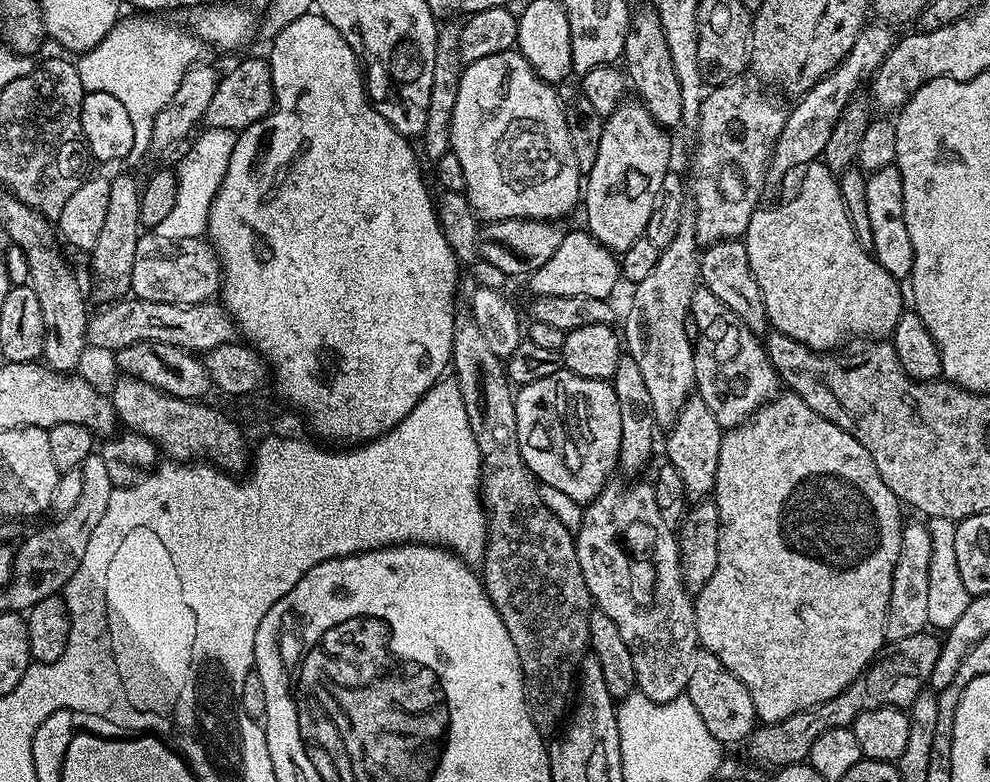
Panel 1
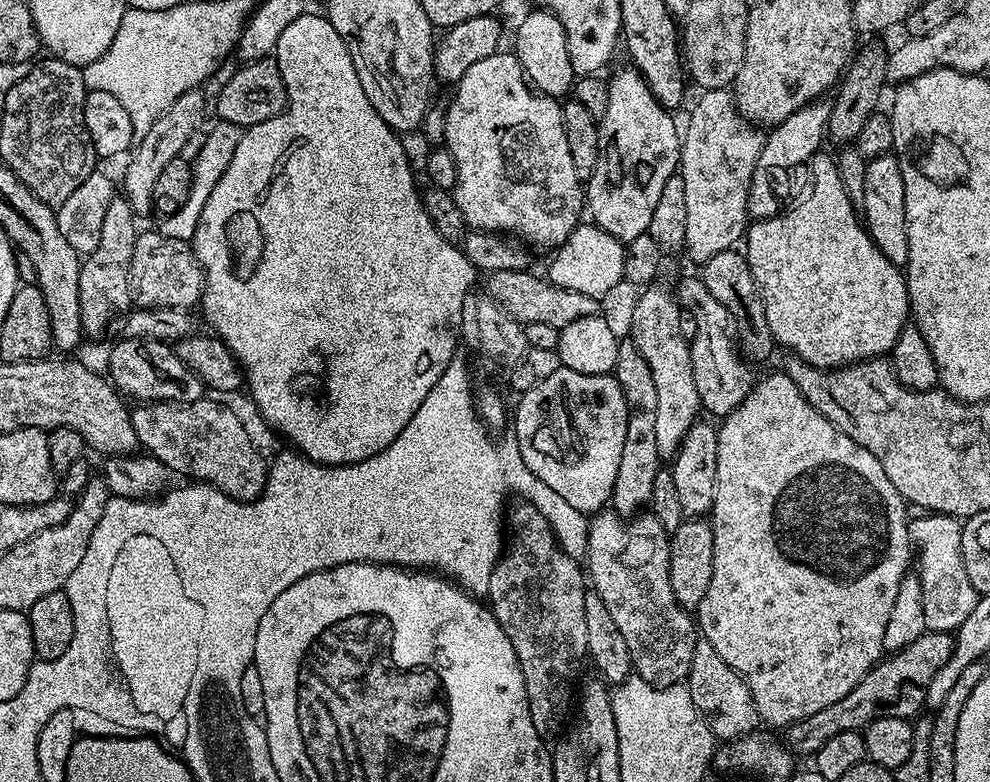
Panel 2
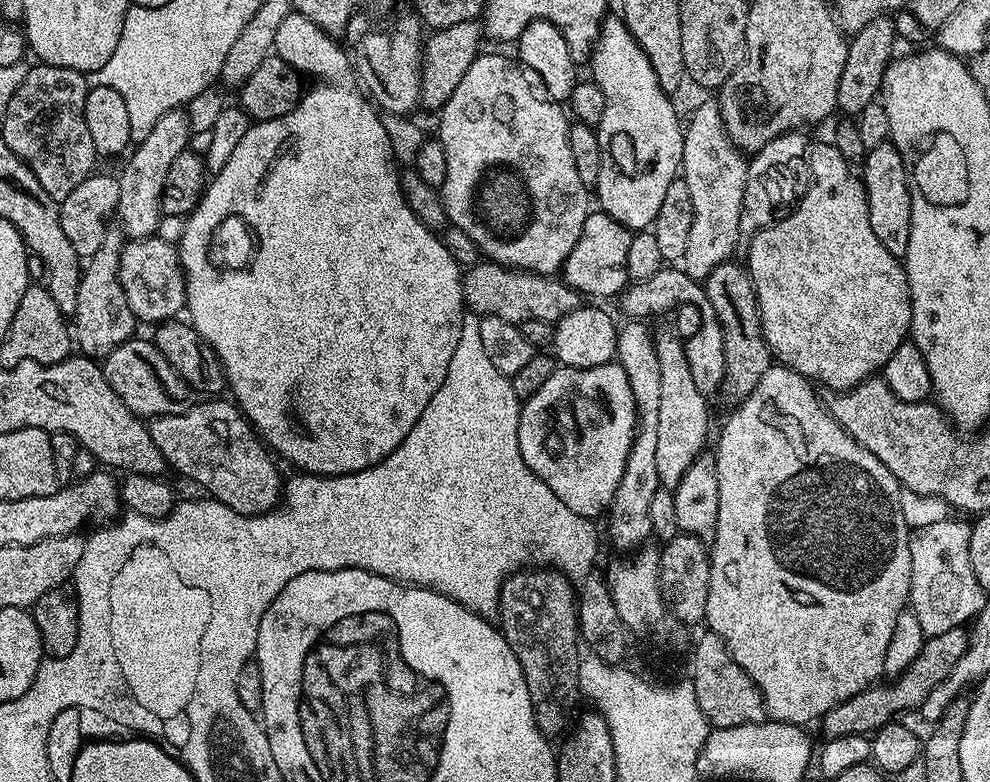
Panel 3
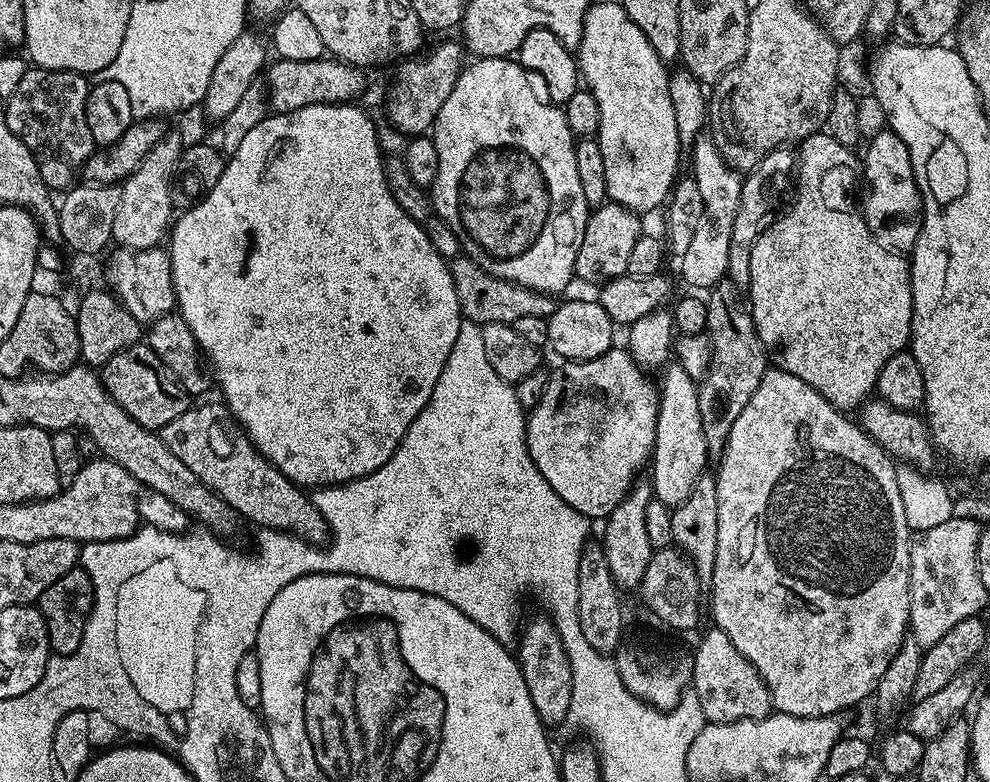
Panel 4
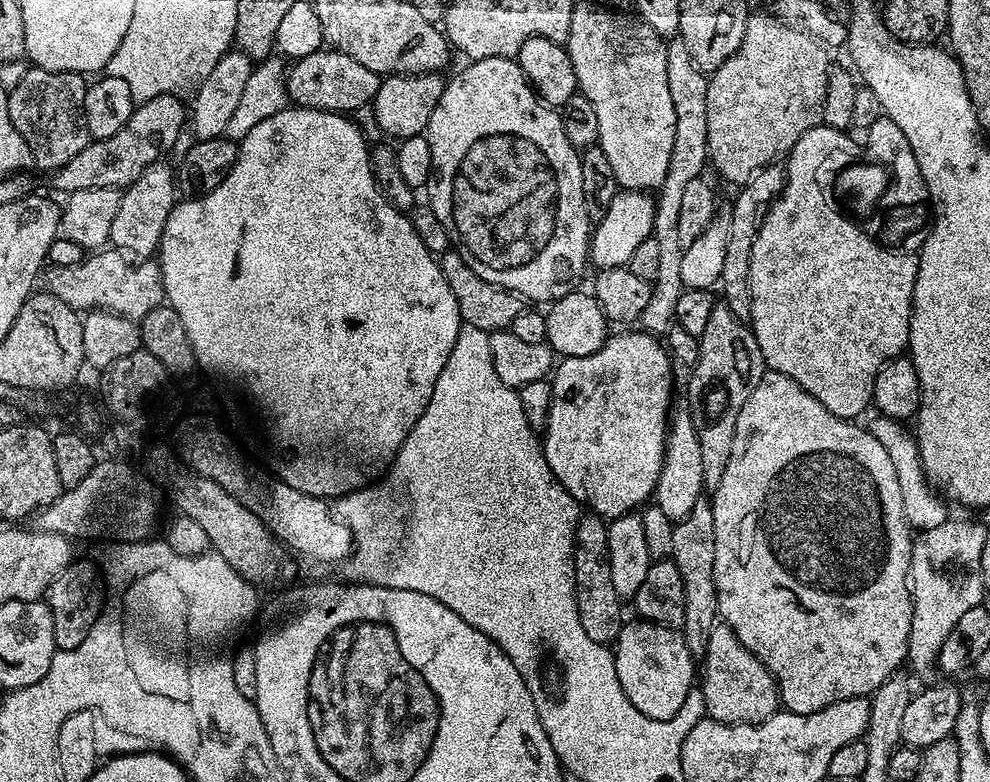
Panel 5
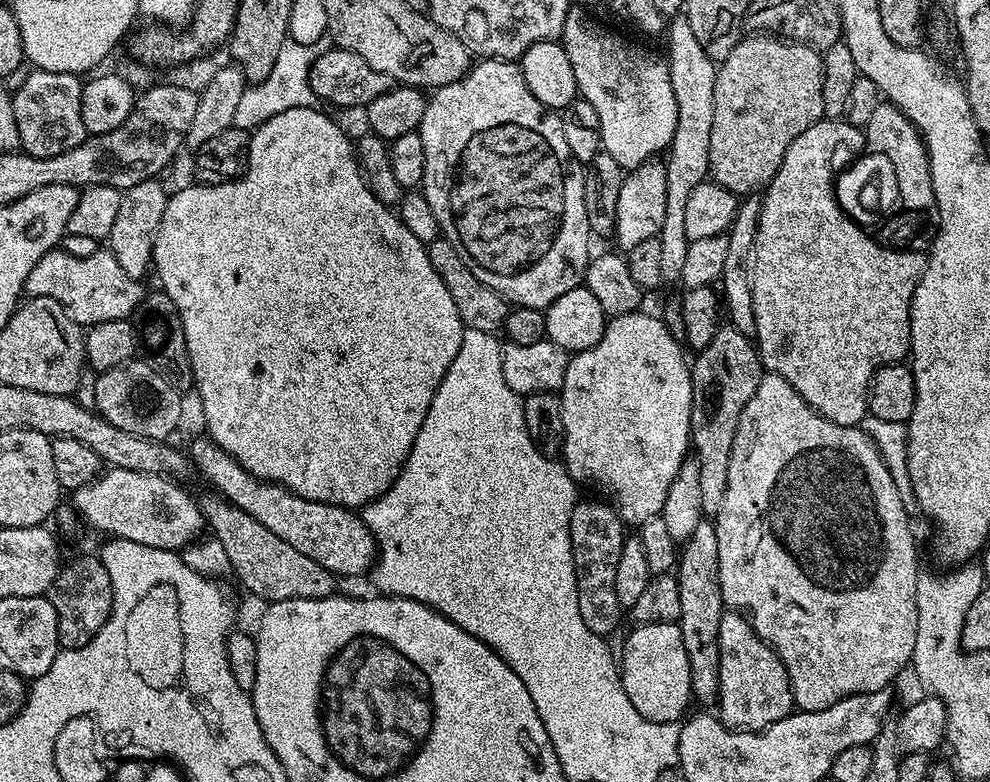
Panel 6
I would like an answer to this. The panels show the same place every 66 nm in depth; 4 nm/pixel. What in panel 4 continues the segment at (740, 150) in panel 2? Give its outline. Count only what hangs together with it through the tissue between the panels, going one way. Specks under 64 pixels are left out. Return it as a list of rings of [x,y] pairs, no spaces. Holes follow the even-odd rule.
[[[701,138],[692,145],[692,168],[690,175],[698,182],[698,190],[702,190],[702,222],[698,222],[698,230],[694,230],[694,239],[681,261],[681,278],[689,284],[689,289],[711,290],[728,275],[730,262],[730,233],[734,227],[734,217],[738,214],[738,198],[742,198],[742,176],[735,168],[731,168],[722,158],[718,146],[710,138]]]

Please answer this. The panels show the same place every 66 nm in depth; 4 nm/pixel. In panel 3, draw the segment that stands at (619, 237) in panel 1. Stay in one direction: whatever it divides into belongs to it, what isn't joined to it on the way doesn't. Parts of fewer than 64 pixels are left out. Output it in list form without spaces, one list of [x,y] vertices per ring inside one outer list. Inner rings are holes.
[[[609,14],[600,27],[600,40],[592,52],[590,61],[591,75],[596,85],[606,98],[606,111],[602,114],[602,122],[596,128],[598,146],[602,146],[602,170],[598,170],[598,182],[594,186],[594,196],[600,199],[599,211],[605,212],[629,230],[648,230],[656,220],[662,198],[666,194],[666,186],[678,178],[682,168],[682,146],[684,145],[684,128],[682,116],[676,113],[672,105],[673,97],[658,86],[658,74],[654,74],[654,66],[650,66],[650,58],[638,46],[634,34],[624,25],[619,15]]]

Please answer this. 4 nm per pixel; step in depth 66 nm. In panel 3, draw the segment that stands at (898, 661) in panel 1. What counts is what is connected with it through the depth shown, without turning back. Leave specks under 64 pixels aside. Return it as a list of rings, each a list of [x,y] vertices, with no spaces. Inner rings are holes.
[[[961,626],[946,630],[946,634],[927,637],[918,658],[914,658],[914,662],[906,666],[901,676],[895,677],[891,682],[877,682],[872,687],[854,694],[854,698],[850,698],[845,704],[834,706],[834,710],[827,712],[818,724],[824,731],[823,739],[842,738],[842,734],[868,736],[882,726],[897,723],[907,712],[915,713],[922,706],[922,702],[926,702],[926,694],[930,694],[930,690],[934,690],[934,686],[938,686],[938,682],[942,682],[942,678],[946,678],[946,674],[954,670],[958,658],[966,654],[968,633],[969,629]]]

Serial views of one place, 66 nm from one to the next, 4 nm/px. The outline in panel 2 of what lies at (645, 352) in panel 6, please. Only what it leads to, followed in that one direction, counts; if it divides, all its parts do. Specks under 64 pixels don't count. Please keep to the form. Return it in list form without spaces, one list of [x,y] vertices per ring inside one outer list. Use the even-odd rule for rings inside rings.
[[[561,367],[550,378],[538,382],[529,392],[519,397],[520,405],[514,408],[514,438],[520,447],[526,466],[554,494],[570,502],[574,510],[595,514],[611,501],[614,478],[618,478],[618,462],[622,459],[622,442],[626,438],[626,398],[615,375],[578,374],[578,370]]]

